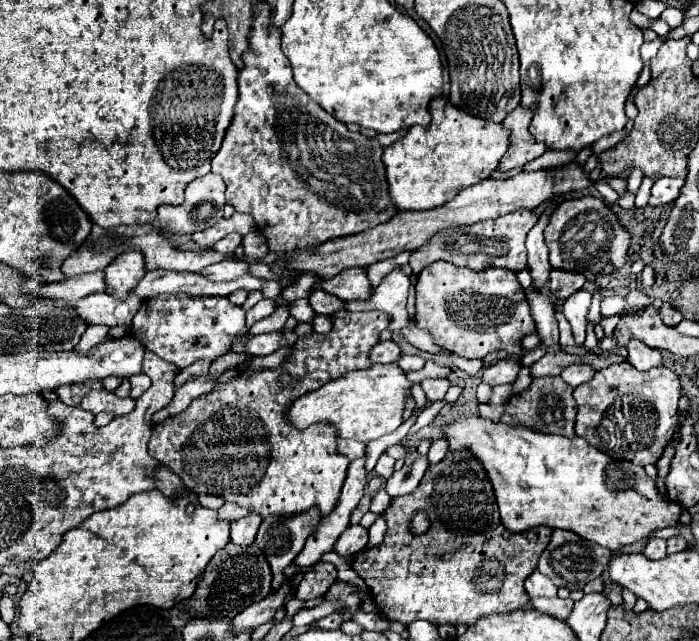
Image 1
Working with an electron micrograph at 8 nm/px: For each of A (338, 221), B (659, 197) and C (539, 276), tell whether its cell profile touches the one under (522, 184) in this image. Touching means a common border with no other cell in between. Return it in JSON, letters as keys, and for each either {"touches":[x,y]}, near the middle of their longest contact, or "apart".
{"A":{"touches":[341,236]},"B":"apart","C":{"touches":[554,196]}}

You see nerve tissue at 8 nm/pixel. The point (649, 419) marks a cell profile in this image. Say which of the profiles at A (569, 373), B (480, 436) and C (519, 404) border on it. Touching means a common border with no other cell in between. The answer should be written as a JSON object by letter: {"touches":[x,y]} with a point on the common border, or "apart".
{"A":{"touches":[587,381]},"B":{"touches":[608,454]},"C":{"touches":[576,411]}}

